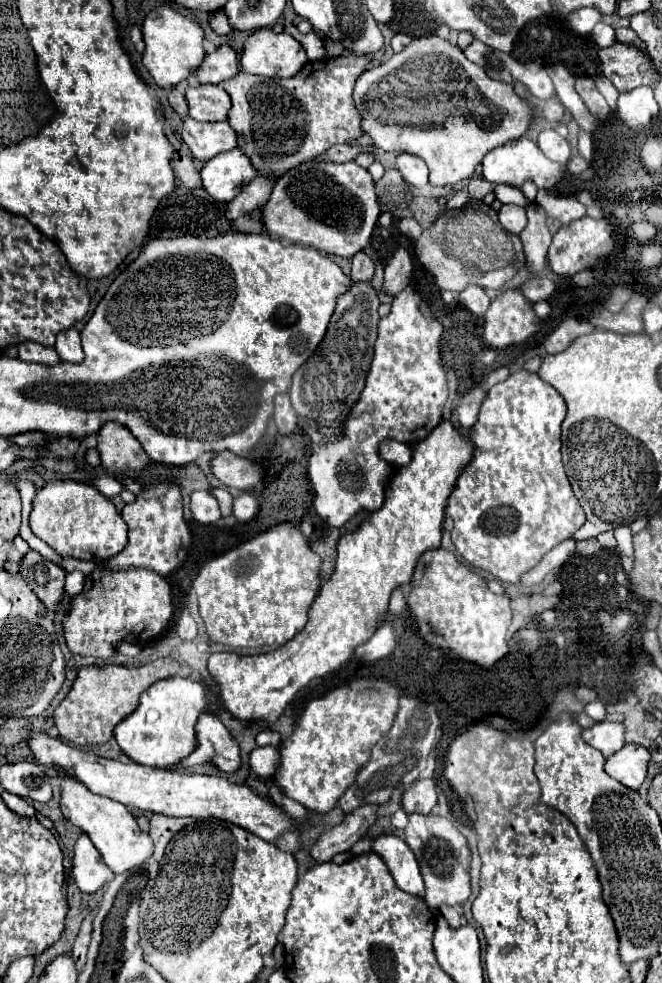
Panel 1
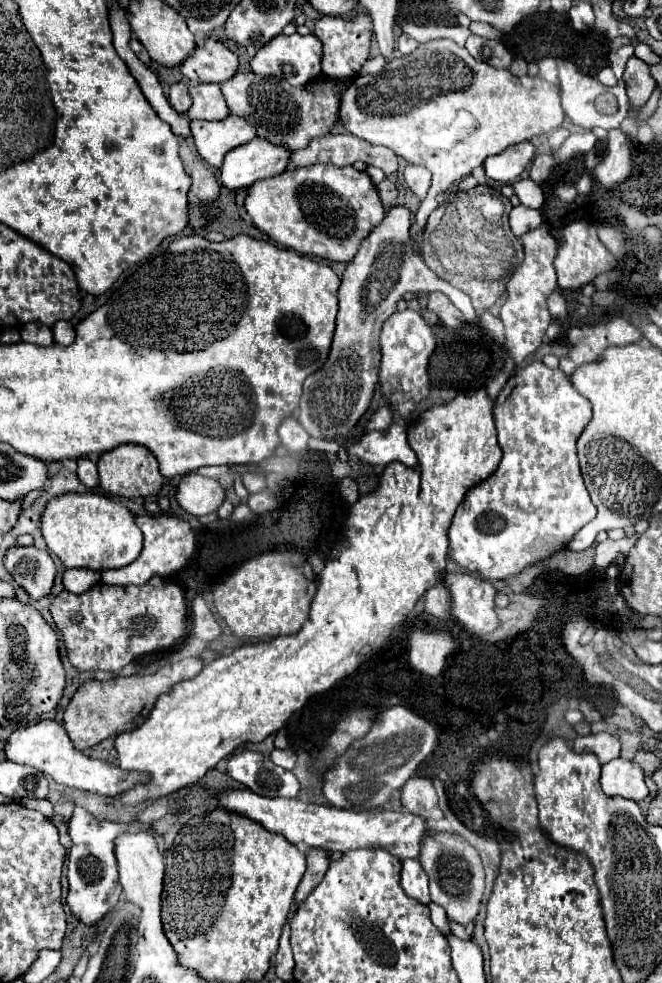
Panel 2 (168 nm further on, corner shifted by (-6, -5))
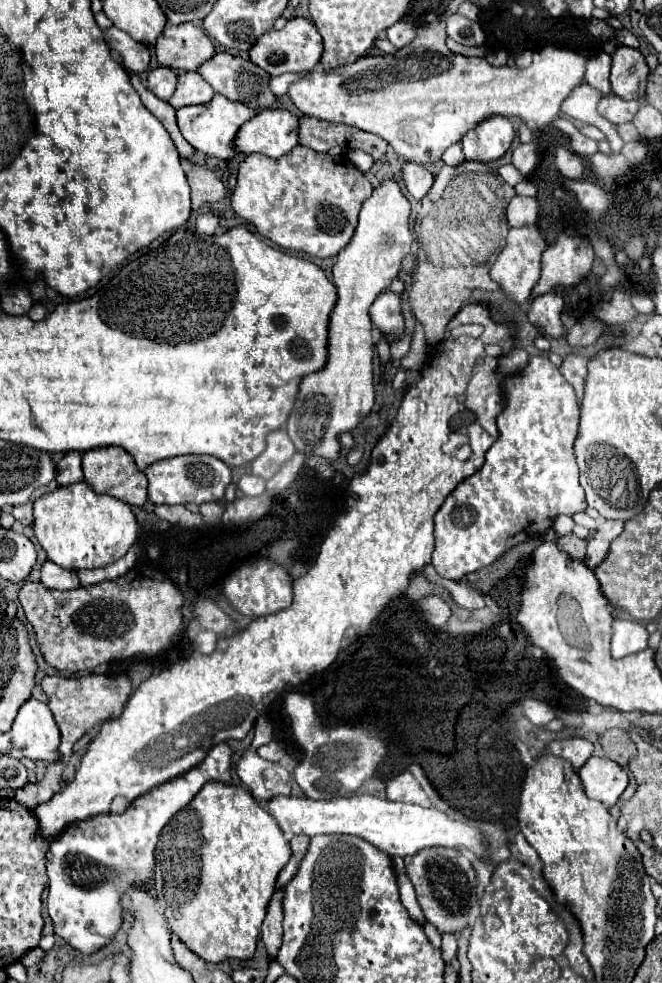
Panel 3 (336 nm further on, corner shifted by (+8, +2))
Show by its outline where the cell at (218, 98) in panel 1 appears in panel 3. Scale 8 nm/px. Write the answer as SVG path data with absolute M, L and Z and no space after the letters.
M182 73L178 75L178 87L172 99L168 101L174 109L186 107L186 105L204 105L212 101L214 91L212 87L202 79L200 73Z

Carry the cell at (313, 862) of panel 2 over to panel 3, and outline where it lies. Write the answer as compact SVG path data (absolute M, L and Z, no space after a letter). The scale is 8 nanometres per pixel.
M278 887L270 899L268 913L262 923L262 941L266 945L268 955L272 957L276 957L280 943L282 943L282 917L284 917L282 897L284 897L284 887Z

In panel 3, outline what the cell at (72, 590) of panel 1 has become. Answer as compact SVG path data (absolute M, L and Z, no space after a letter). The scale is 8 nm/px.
M46 561L42 565L42 579L40 579L48 589L60 589L60 591L68 591L68 589L76 589L80 587L80 581L76 577L76 571L68 571L52 561Z

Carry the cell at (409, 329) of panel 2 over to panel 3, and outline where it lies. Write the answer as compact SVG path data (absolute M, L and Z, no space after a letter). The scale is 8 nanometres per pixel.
M384 291L370 307L372 325L390 341L398 341L404 333L404 315L400 295Z

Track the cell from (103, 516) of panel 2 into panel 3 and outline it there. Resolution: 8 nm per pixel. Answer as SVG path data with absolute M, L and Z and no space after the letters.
M88 483L58 487L34 501L34 535L48 559L64 569L94 569L118 561L138 539L138 521L128 505L110 495L96 495Z

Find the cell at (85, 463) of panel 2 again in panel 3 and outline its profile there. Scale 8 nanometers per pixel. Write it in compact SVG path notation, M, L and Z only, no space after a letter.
M68 453L56 463L56 481L58 485L66 487L72 483L82 481L82 467L80 467L80 453Z

